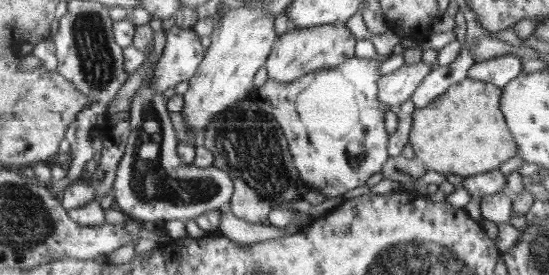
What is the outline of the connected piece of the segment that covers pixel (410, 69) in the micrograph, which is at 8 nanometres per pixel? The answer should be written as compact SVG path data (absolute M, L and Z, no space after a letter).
M421 59L417 63L403 64L391 74L383 75L379 84L380 101L397 113L399 107L411 99L424 78L432 73L436 65L437 63Z

